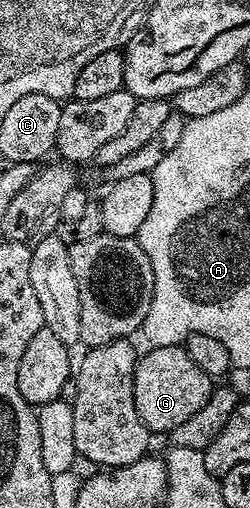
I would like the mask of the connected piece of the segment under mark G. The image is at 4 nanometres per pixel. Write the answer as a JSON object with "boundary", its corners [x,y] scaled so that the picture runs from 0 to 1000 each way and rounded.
{"boundary":[[[712,677],[608,683],[588,689],[604,693],[552,703],[540,720],[540,797],[608,852],[680,852],[688,843],[724,839],[740,823],[772,823],[804,799],[844,789],[852,742],[740,687]]]}

